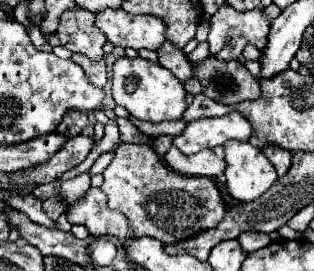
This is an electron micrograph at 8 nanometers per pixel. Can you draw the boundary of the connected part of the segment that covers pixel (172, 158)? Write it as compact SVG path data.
M170 147L166 153L166 163L182 175L202 175L202 177L218 177L226 171L226 161L224 161L224 149L214 147L200 151L196 155L182 155L176 147Z

